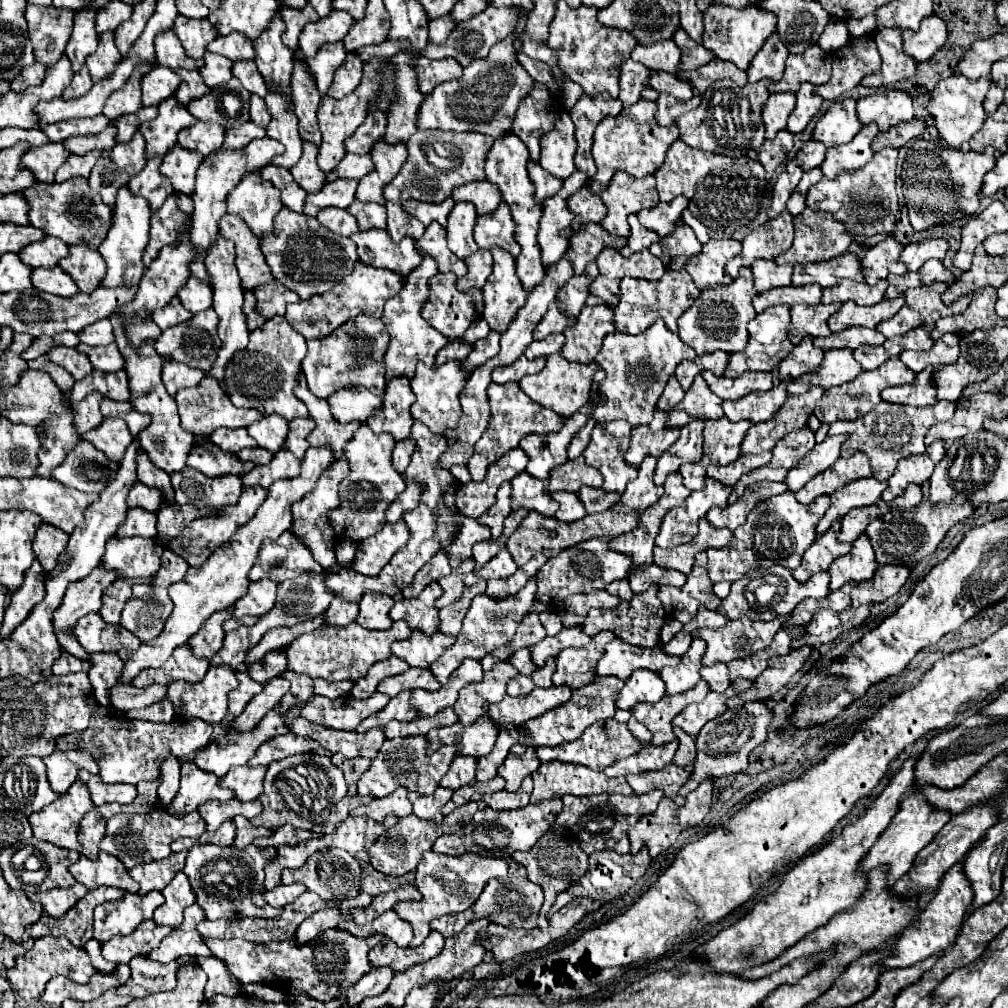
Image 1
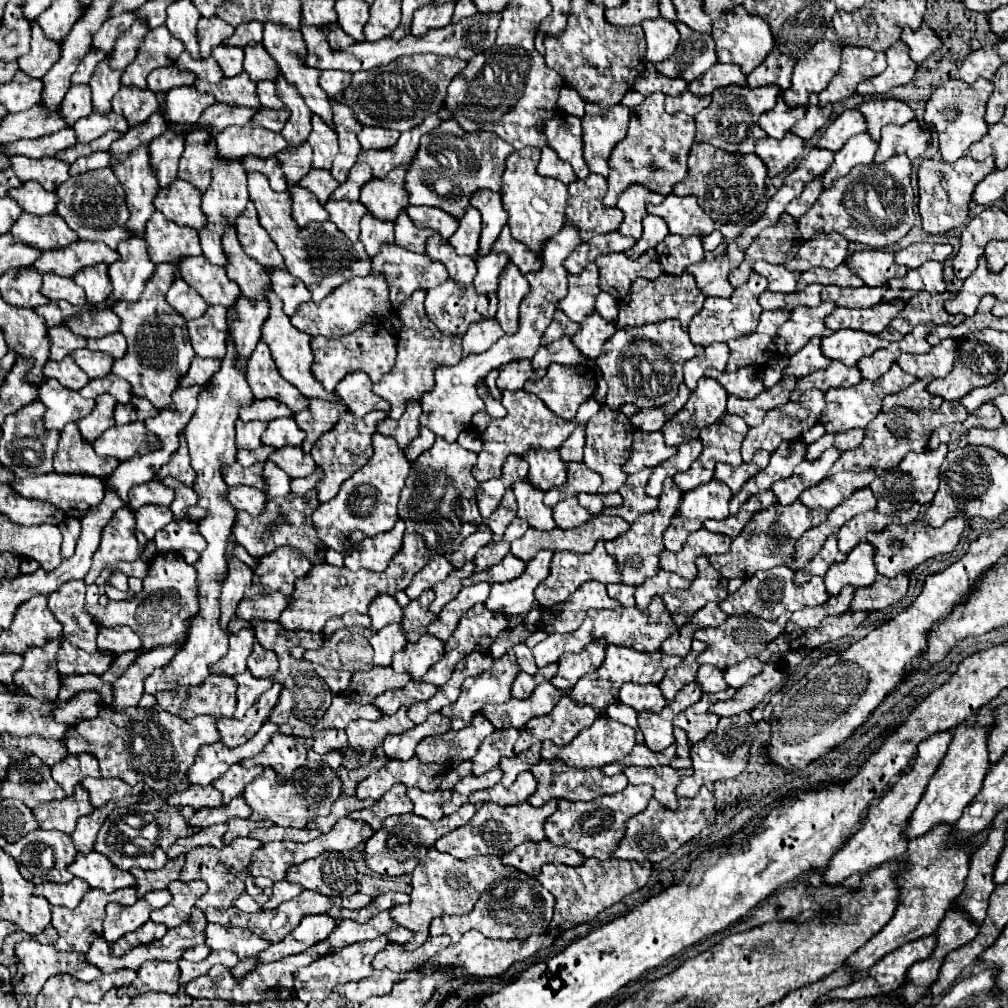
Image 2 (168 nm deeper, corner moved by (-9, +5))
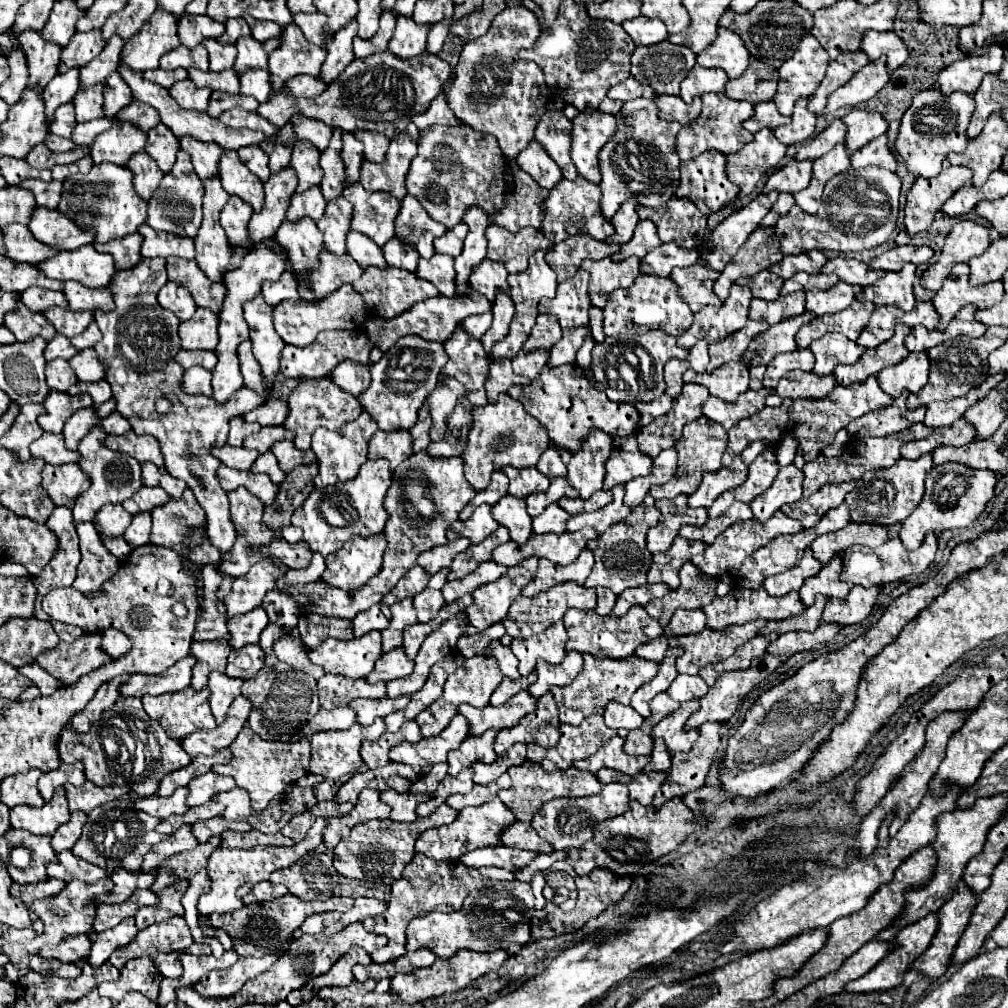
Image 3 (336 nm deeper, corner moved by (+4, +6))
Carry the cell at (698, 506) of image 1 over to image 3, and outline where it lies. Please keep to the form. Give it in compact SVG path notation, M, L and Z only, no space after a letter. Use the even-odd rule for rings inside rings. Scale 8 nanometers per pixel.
M678 496L672 500L656 500L656 506L660 510L660 522L658 526L648 530L646 536L646 546L648 550L654 552L666 552L672 546L672 540L676 538L678 530L686 524L692 526L702 526L708 520L708 510L706 508L690 508L688 496Z

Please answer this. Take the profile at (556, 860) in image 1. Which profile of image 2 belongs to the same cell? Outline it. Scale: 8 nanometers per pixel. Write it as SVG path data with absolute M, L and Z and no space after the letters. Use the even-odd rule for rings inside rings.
M547 839L539 843L523 843L515 847L511 853L503 855L505 865L511 865L531 877L537 877L547 861L585 861L585 859L583 855L579 855L579 851L571 851L571 847L567 849L557 847Z

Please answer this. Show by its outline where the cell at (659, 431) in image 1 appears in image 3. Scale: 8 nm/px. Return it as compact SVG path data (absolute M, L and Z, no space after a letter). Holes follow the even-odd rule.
M636 436L616 438L612 454L606 460L606 478L602 490L612 490L618 484L626 484L632 478L648 476L652 470L652 458L642 454L636 444Z

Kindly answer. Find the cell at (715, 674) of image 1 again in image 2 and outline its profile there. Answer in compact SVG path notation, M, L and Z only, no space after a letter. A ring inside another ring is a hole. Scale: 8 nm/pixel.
M701 665L697 671L697 683L703 687L705 693L717 693L727 689L727 681L723 679L723 671L711 665Z

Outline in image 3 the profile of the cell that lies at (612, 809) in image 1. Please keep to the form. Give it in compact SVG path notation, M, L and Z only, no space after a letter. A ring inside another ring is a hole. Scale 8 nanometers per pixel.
M604 784L600 794L586 796L586 798L556 798L546 802L532 820L532 828L538 832L540 838L548 840L556 850L566 850L570 846L580 848L594 836L596 822L620 816L628 810L628 788L626 784Z

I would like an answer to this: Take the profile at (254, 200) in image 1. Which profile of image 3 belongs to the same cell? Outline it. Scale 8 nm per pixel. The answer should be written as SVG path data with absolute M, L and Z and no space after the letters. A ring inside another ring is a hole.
M246 146L246 148L240 148L238 150L238 156L240 160L262 180L266 182L270 178L270 170L268 170L268 158L266 158L266 152L258 146Z

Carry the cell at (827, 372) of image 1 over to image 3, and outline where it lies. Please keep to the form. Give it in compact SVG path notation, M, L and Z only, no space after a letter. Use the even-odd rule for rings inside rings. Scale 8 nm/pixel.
M794 370L790 374L786 374L780 384L776 386L776 394L782 398L810 398L810 400L820 400L826 398L830 394L830 390L836 386L832 374L828 376L816 376L812 372L800 372Z

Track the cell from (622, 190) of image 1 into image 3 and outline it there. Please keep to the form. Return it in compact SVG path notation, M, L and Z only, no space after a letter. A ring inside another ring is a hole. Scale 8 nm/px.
M630 198L630 200L626 200L626 202L618 208L618 212L616 212L614 218L612 218L612 224L614 224L614 228L616 228L616 234L610 238L610 242L624 244L624 242L628 242L628 240L632 238L634 228L636 228L636 224L638 224L636 206L638 206L636 198Z

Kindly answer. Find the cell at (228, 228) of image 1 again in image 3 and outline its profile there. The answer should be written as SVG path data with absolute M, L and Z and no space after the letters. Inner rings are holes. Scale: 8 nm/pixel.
M230 196L226 206L220 212L220 224L226 230L230 244L246 246L248 244L248 222L252 216L252 206L242 202L242 198Z

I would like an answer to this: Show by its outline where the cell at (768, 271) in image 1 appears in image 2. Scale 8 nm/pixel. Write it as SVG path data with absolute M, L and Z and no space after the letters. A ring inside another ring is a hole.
M753 263L753 269L767 277L769 281L769 291L779 291L779 293L793 293L797 279L801 273L789 271L785 265L773 265L773 263Z

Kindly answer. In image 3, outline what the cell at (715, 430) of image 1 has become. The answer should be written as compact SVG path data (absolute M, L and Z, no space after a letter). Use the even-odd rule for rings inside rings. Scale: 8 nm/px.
M700 418L700 420L694 420L690 422L684 430L682 430L682 436L680 440L676 442L676 452L678 452L678 466L676 466L676 476L666 482L664 486L654 486L650 490L650 496L660 500L660 498L676 498L678 494L694 494L694 490L700 486L700 480L702 480L702 474L704 472L716 472L720 466L722 466L722 454L726 450L726 442L728 442L728 436L726 436L726 430L722 426L718 426L716 422L710 422L706 418Z

